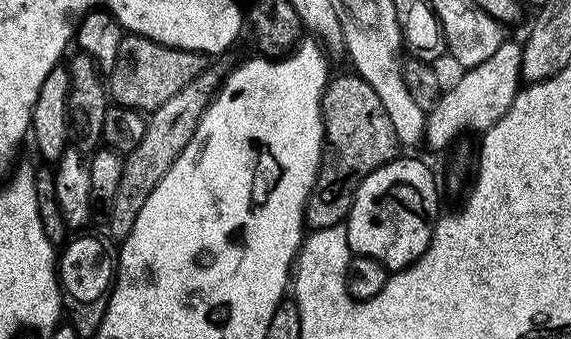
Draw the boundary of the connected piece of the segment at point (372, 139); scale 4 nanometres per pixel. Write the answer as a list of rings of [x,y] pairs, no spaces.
[[[354,73],[339,75],[330,80],[323,93],[323,130],[325,132],[325,150],[323,161],[319,164],[319,176],[307,199],[305,223],[311,229],[325,229],[346,220],[355,200],[355,190],[377,169],[391,163],[401,151],[397,133],[393,129],[393,121],[389,121],[389,113],[385,113],[385,105],[381,105],[381,97],[373,90],[373,85]]]

